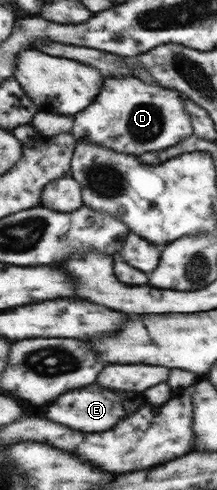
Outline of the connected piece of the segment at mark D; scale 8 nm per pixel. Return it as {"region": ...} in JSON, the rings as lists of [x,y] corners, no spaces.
{"region":[[[133,75],[129,78],[106,78],[94,103],[75,116],[75,126],[71,132],[77,141],[96,143],[132,155],[172,148],[195,134],[192,118],[177,90],[164,88],[162,85],[150,85]]]}

